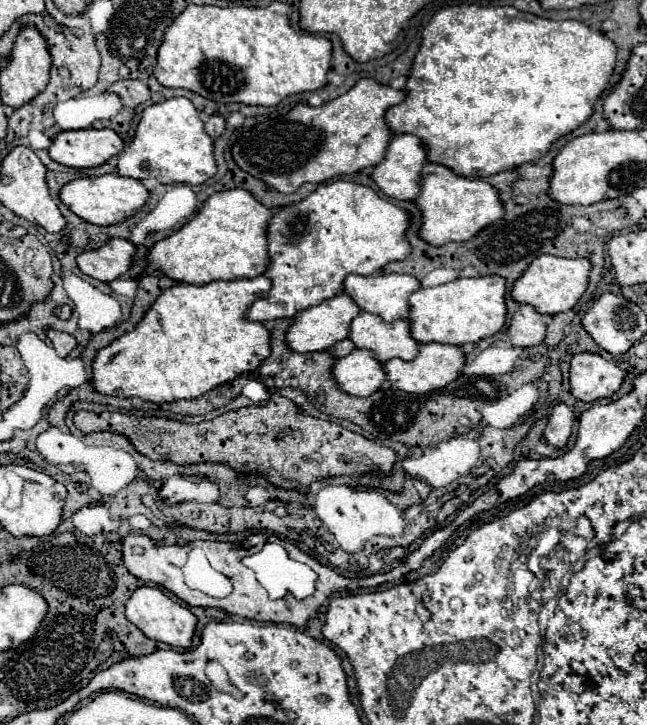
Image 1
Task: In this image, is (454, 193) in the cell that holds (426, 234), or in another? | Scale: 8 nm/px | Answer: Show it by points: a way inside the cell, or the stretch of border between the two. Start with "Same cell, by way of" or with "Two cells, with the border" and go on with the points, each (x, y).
Same cell, by way of (458, 220)

